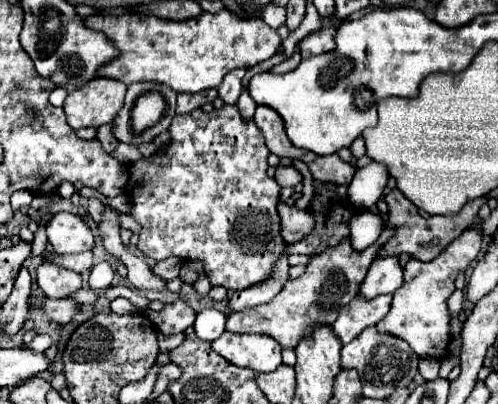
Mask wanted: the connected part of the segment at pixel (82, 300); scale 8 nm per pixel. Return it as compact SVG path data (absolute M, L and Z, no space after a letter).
M80 289L79 292L75 292L75 294L71 294L69 296L71 300L75 300L75 302L79 302L79 304L91 304L93 305L96 298L96 294L92 290Z

